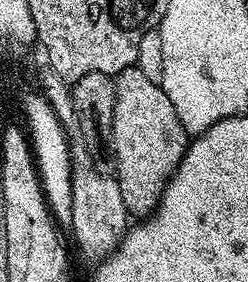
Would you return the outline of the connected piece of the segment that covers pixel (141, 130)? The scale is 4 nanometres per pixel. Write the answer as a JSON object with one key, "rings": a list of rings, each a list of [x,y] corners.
{"rings":[[[139,67],[121,70],[114,82],[115,105],[109,133],[109,144],[111,140],[115,151],[113,175],[121,186],[121,199],[128,213],[135,218],[146,218],[154,213],[171,175],[187,153],[189,137],[163,85],[148,79]]]}

